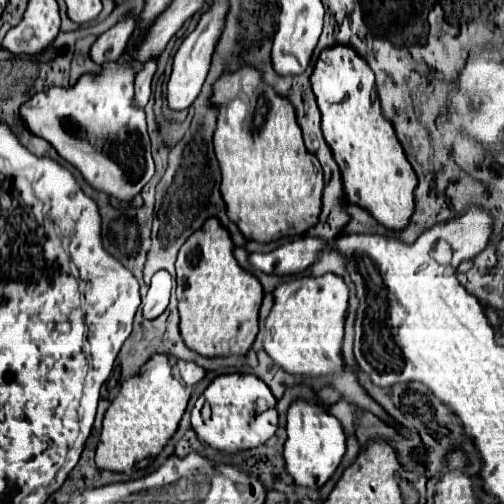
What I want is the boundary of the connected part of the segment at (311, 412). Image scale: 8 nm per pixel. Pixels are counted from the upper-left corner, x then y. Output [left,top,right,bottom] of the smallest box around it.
[284,401,346,489]

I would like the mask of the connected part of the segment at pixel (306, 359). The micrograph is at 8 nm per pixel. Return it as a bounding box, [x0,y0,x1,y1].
[264,273,348,377]

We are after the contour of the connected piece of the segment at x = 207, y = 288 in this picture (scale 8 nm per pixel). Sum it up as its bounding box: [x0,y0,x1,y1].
[176,217,262,357]

